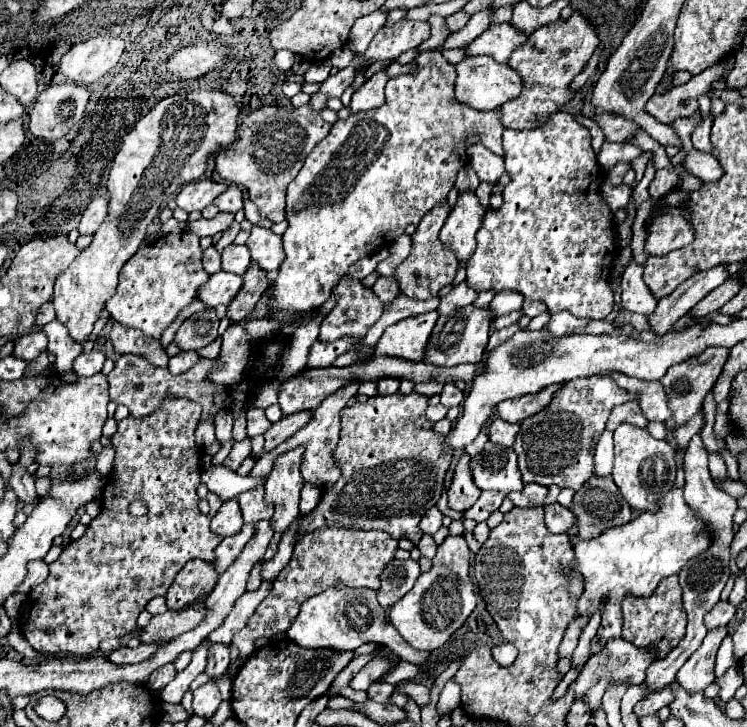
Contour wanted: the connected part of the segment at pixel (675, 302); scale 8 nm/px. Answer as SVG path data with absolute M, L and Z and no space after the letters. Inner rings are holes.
M719 264L715 268L709 268L705 272L697 272L697 276L691 276L683 284L679 284L669 296L661 298L657 304L657 312L649 318L649 324L655 334L665 334L671 330L671 326L685 316L699 300L703 300L711 290L721 286L725 278L729 276L727 266Z

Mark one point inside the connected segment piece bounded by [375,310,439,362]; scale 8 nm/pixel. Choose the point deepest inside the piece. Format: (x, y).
(407, 338)

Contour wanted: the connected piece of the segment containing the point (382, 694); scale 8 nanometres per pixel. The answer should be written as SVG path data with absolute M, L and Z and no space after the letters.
M371 684L369 690L367 690L367 694L369 694L371 700L375 700L375 702L389 704L393 690L395 690L395 686L391 686L391 684Z

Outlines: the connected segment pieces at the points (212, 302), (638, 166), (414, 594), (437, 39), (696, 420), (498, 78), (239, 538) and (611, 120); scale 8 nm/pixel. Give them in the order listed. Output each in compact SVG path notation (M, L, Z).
M217 272L213 274L203 286L201 286L201 296L199 300L203 300L207 306L215 308L219 304L229 304L239 290L243 288L243 278L231 272Z
M643 152L639 158L635 158L635 160L631 160L629 164L631 164L631 168L635 170L636 178L635 182L632 184L632 191L635 189L641 178L643 178L643 172L645 172L645 166L647 166L647 162L649 162L649 158L651 158L651 152Z
M447 536L443 544L437 548L435 558L431 560L431 570L423 572L415 588L411 588L393 608L391 608L391 624L397 632L417 650L437 650L443 646L449 636L467 620L467 616L475 610L473 584L469 580L469 546L463 536Z
M431 15L428 18L428 22L431 24L431 36L416 48L419 52L437 49L444 44L450 35L445 18L438 15Z
M699 412L699 416L693 416L693 420L689 420L685 426L681 426L677 432L675 432L675 444L677 444L677 450L675 450L675 462L677 466L683 464L683 456L685 456L685 448L689 444L689 440L701 430L703 426L703 416Z
M465 56L457 64L457 82L455 82L455 96L459 102L469 104L477 110L493 110L505 104L511 98L517 98L523 90L521 76L505 64L497 64L491 56Z
M245 524L237 536L221 540L221 544L215 548L215 560L211 562L217 574L223 574L233 564L233 560L239 556L239 552L245 548L245 544L251 540L253 534L255 534L255 526Z
M595 114L593 120L603 130L605 142L627 142L627 138L637 130L637 124L613 114Z

